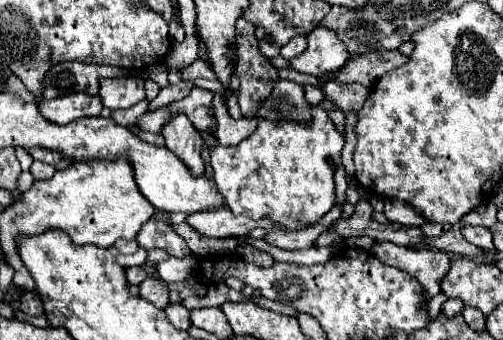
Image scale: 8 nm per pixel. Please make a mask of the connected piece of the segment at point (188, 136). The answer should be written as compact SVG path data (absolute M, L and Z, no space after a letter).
M177 115L165 125L163 137L165 137L165 147L187 165L191 175L201 177L205 171L205 165L199 157L203 139L199 131L193 127L193 123L185 115Z

